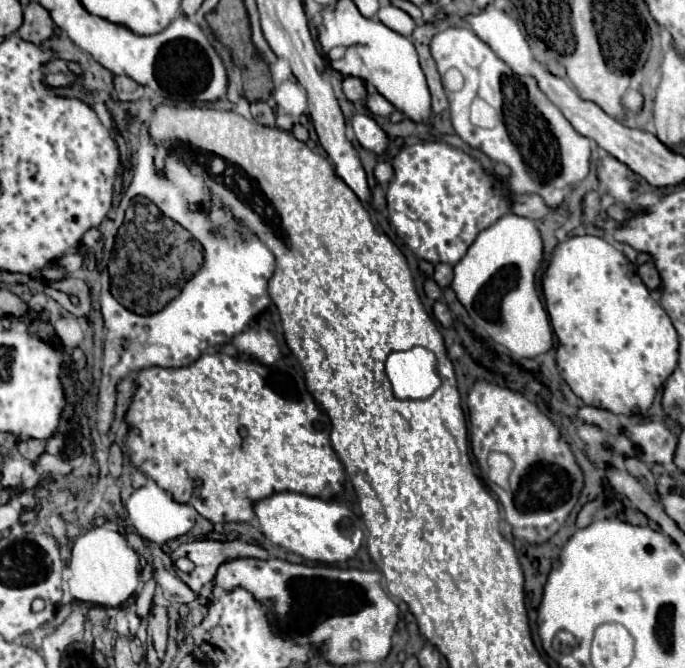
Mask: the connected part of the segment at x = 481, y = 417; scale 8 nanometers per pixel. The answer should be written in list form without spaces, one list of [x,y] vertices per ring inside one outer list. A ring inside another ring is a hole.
[[[477,381],[469,391],[467,407],[469,407],[469,423],[471,423],[471,449],[473,455],[477,457],[477,463],[483,467],[491,451],[505,453],[515,463],[515,469],[511,473],[511,487],[509,487],[509,491],[513,493],[513,507],[503,507],[505,521],[513,527],[513,535],[517,539],[525,539],[527,543],[537,543],[537,545],[547,543],[549,537],[553,537],[559,531],[559,527],[565,523],[567,515],[571,513],[583,489],[583,473],[569,445],[563,441],[559,429],[551,423],[549,417],[545,417],[523,395],[513,393],[507,387],[493,385],[489,381]]]

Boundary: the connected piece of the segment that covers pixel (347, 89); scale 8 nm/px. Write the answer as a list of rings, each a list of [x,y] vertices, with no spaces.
[[[345,77],[343,79],[343,95],[351,101],[351,103],[359,103],[365,99],[367,89],[365,83],[359,77]]]

